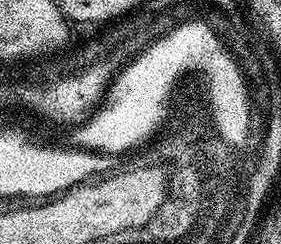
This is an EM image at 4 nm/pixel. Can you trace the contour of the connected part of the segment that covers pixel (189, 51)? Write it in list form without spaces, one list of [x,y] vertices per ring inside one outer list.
[[[204,20],[181,21],[153,41],[139,55],[135,56],[121,72],[116,75],[110,85],[110,89],[102,100],[100,106],[87,117],[87,121],[73,127],[71,143],[80,150],[99,152],[104,148],[104,155],[118,156],[130,148],[137,149],[140,146],[140,136],[151,134],[156,122],[162,118],[164,107],[170,104],[169,91],[178,86],[180,78],[186,74],[196,72],[204,76],[208,86],[208,102],[210,104],[209,115],[212,121],[217,121],[222,134],[226,134],[232,140],[244,140],[248,134],[248,90],[246,75],[240,68],[239,60],[226,50],[226,45],[215,31]]]

